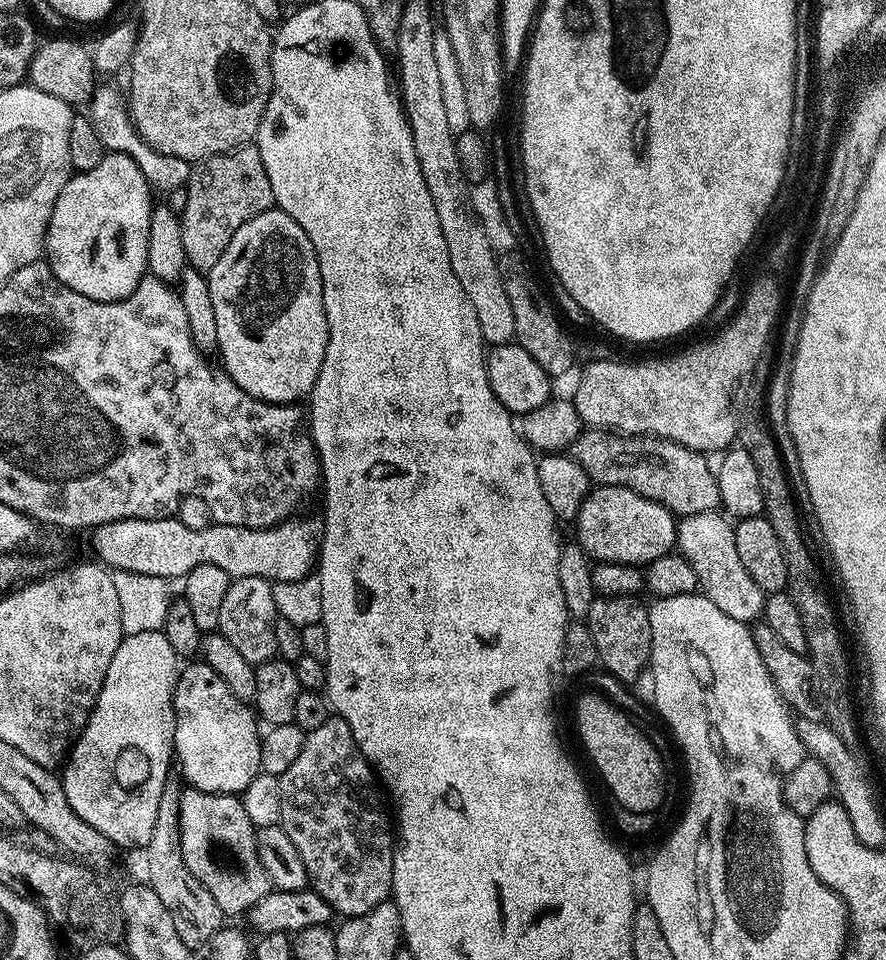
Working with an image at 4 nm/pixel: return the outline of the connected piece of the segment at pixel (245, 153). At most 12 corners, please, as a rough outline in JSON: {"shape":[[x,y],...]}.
{"shape":[[255,143],[199,161],[179,213],[187,267],[207,274],[273,207]]}

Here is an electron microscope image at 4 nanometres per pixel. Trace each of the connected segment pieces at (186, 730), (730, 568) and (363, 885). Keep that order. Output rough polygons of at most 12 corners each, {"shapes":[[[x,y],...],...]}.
{"shapes":[[[203,662],[179,669],[175,759],[203,792],[260,775],[258,717]],[[683,517],[676,548],[703,595],[746,625],[766,594],[738,558],[731,519]],[[335,714],[279,777],[280,827],[333,913],[392,895],[394,824]]]}

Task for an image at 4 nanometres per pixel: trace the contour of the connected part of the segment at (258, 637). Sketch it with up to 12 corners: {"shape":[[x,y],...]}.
{"shape":[[233,579],[219,632],[254,666],[277,655],[273,581]]}

